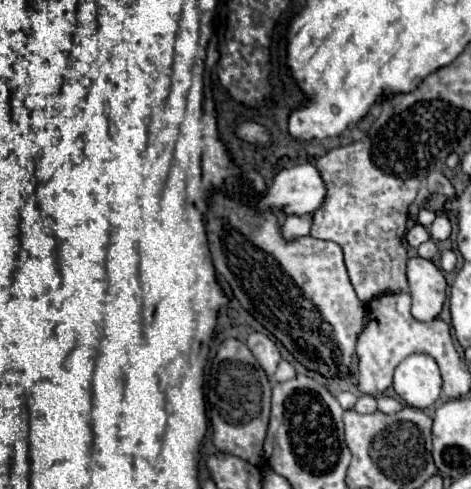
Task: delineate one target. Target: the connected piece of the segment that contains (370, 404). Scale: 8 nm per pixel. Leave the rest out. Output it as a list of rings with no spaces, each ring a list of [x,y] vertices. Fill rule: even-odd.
[[[360,396],[354,408],[356,408],[360,414],[372,414],[372,412],[378,410],[378,408],[376,408],[376,398],[374,398],[374,396]]]

